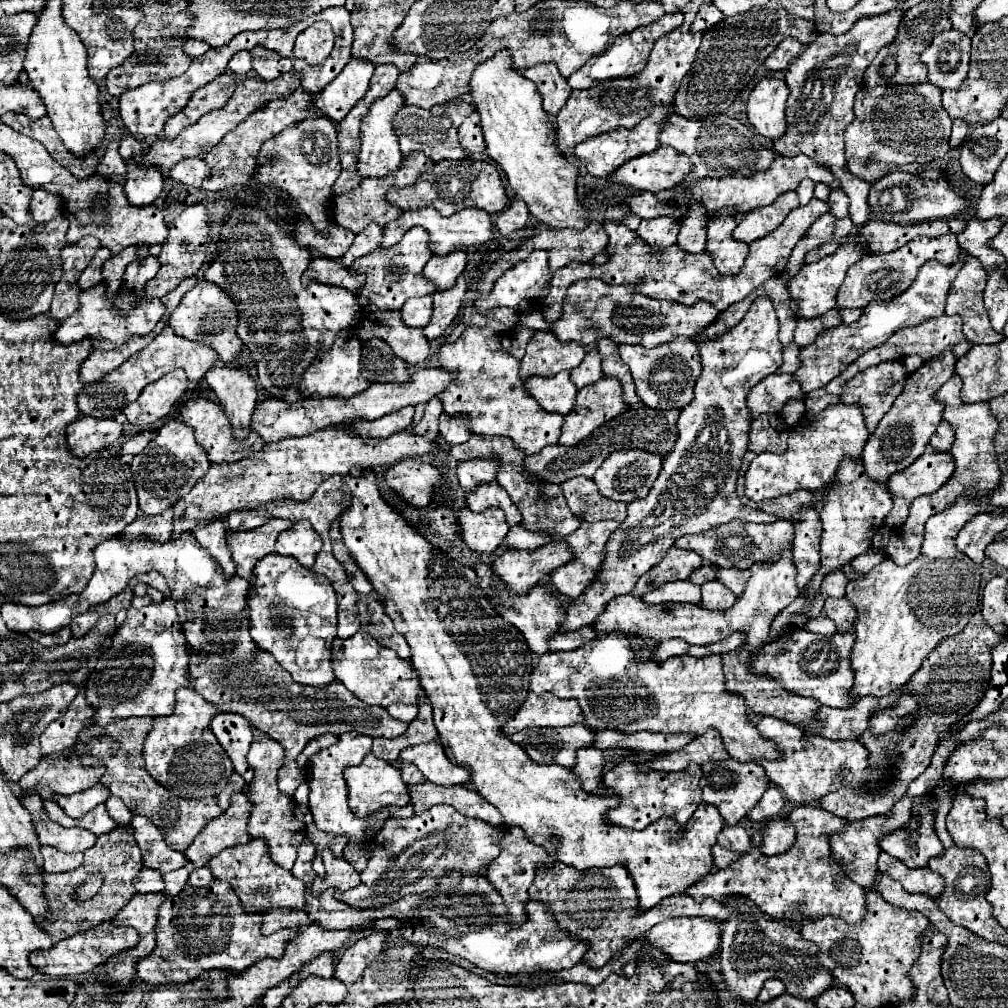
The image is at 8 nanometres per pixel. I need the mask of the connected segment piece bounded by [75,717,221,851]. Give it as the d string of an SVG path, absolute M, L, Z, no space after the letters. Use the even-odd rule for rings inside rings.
M129 717L115 721L107 725L101 735L97 735L97 725L85 727L75 741L75 751L79 753L79 759L83 765L105 765L105 775L101 777L101 783L107 785L107 789L121 797L123 803L129 807L131 813L139 813L149 817L159 831L165 837L165 843L175 851L185 851L193 839L203 831L203 827L221 815L221 809L217 805L217 799L181 799L169 793L163 785L159 785L145 769L145 761L141 755L143 739L147 731L151 729L151 717ZM121 745L135 745L131 749L121 749Z

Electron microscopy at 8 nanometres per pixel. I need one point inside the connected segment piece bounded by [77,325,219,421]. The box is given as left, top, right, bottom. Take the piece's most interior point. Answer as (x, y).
(167, 351)

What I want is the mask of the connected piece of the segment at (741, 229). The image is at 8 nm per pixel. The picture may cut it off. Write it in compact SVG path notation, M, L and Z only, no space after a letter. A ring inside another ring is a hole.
M795 191L783 193L771 205L759 207L759 209L753 209L751 213L747 213L743 217L743 221L735 227L733 237L743 243L757 241L757 239L765 237L767 233L771 233L775 227L779 227L779 223L787 217L787 213L791 209L795 209L797 205L799 205L799 199L797 199Z

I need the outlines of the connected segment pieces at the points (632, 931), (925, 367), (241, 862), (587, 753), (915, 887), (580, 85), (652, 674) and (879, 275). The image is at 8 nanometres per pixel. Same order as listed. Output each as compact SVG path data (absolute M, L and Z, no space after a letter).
M557 861L551 871L549 869L537 871L537 877L529 887L529 895L533 901L541 901L553 911L557 925L565 933L587 943L587 953L583 957L583 963L591 965L593 969L599 969L601 965L605 965L615 955L615 951L623 949L629 941L645 935L653 925L663 921L665 917L699 915L699 917L709 917L717 921L727 919L727 911L715 899L697 903L687 893L675 893L663 899L659 905L651 909L651 913L639 913L635 885L629 873L623 869L623 865L615 865L607 869L593 867L593 869L579 871L571 865Z
M945 351L941 357L923 363L915 373L907 377L903 393L893 401L891 409L883 415L877 429L871 433L867 445L863 447L865 471L873 481L887 487L887 481L893 473L899 473L905 467L909 467L925 451L943 415L943 405L933 399L933 393L951 377L953 371L955 371L955 357L951 351Z
M262 838L251 839L247 845L235 845L231 849L223 849L207 863L207 867L211 869L213 877L227 881L235 889L235 893L243 901L243 907L249 913L273 907L303 909L305 905L303 897L305 883L294 877L291 871L283 869L270 859L267 843Z
M583 747L577 753L577 763L571 769L579 781L579 785L583 785L583 791L587 793L597 793L601 787L601 771L605 765L605 753L595 749L595 747Z
M881 853L877 867L881 871L891 873L893 879L897 879L903 889L907 889L907 893L925 893L929 897L939 897L939 893L943 893L943 877L933 873L929 867L919 867L919 869L911 869L907 865L903 865L903 861Z
M681 11L679 13L667 13L659 21L653 21L647 27L639 27L633 33L619 35L615 39L615 43L611 43L601 55L591 57L579 71L575 71L567 79L569 87L573 87L573 89L587 89L587 87L593 87L595 81L605 81L605 79L615 79L615 77L631 77L631 75L639 73L645 67L645 63L647 63L647 57L649 57L649 51L651 51L655 39L661 37L661 35L667 35L669 31L679 27L681 23L683 23L683 13Z
M609 633L605 637L597 637L575 651L557 651L545 653L539 657L537 665L533 667L531 685L529 689L539 695L543 691L553 691L553 695L561 699L577 699L581 711L585 715L585 723L591 729L619 729L625 733L633 731L659 731L659 733L695 733L701 735L707 727L715 727L721 737L723 745L729 755L737 761L759 761L759 759L777 759L775 745L759 735L751 719L747 717L747 705L739 693L727 693L725 677L723 677L723 659L721 655L707 655L707 657L669 657L663 663L647 661L645 665L635 661L633 649L629 647L629 639L623 633Z
M945 233L939 237L915 237L907 245L891 251L891 253L865 253L851 269L847 271L847 277L837 293L837 309L853 309L853 307L865 307L871 301L889 301L903 293L913 279L917 277L919 267L929 261L937 259L945 265L951 265L955 257L959 257L959 245L955 233Z

